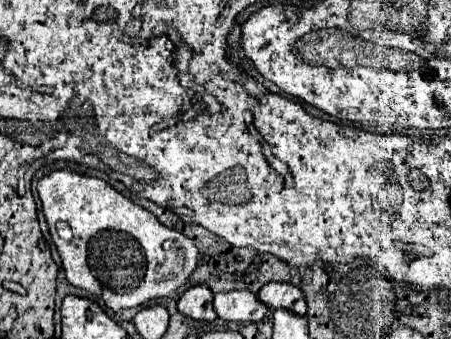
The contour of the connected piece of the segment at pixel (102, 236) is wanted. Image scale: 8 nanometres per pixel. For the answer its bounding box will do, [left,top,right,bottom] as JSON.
[38,170,198,312]

